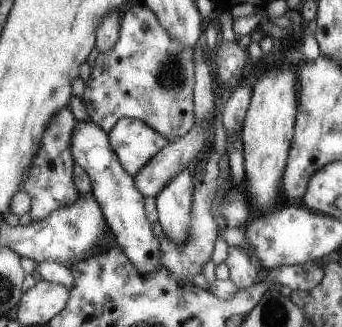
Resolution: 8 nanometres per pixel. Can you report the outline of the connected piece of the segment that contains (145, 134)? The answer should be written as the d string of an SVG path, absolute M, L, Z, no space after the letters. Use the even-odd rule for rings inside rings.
M128 117L120 119L109 136L118 160L131 176L137 176L141 168L170 144L149 124Z

